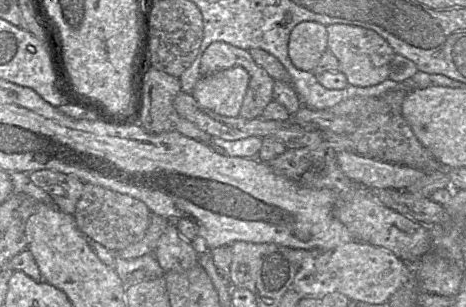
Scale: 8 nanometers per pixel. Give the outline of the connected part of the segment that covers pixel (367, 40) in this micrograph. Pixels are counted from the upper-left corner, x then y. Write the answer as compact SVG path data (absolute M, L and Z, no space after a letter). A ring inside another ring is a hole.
M331 24L326 29L328 50L338 59L340 71L346 75L349 85L370 87L389 80L390 63L396 53L380 35L346 24Z

